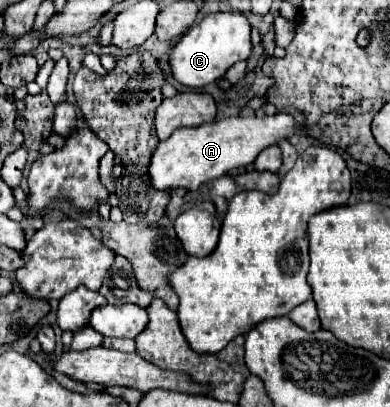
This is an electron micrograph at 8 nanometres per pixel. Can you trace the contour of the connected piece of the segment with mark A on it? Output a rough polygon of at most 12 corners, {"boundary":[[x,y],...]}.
{"boundary":[[227,117],[157,145],[159,191],[197,191],[289,137],[293,117]]}

